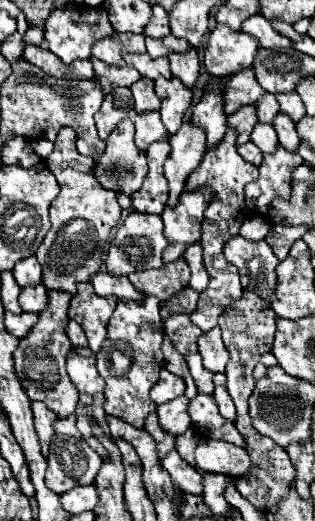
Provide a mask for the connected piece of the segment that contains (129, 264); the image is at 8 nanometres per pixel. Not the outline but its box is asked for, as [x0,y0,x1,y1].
[105,211,167,277]

